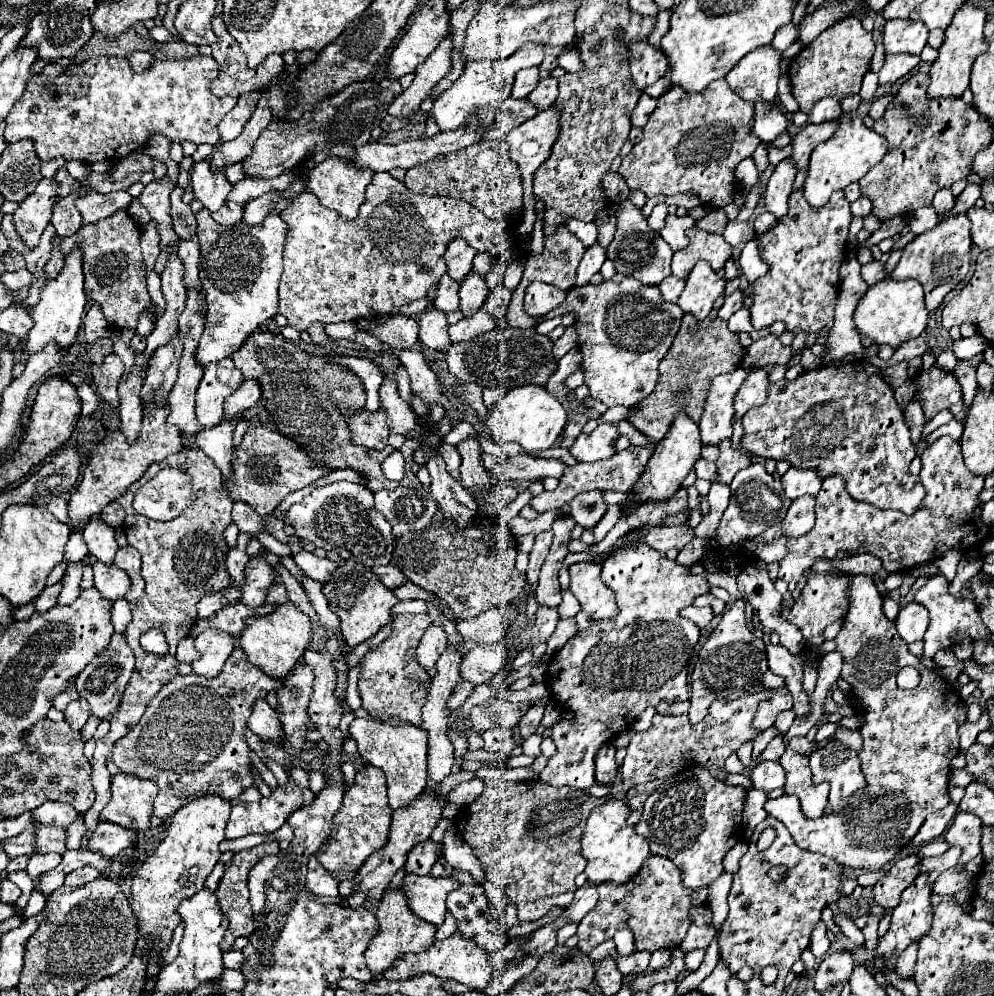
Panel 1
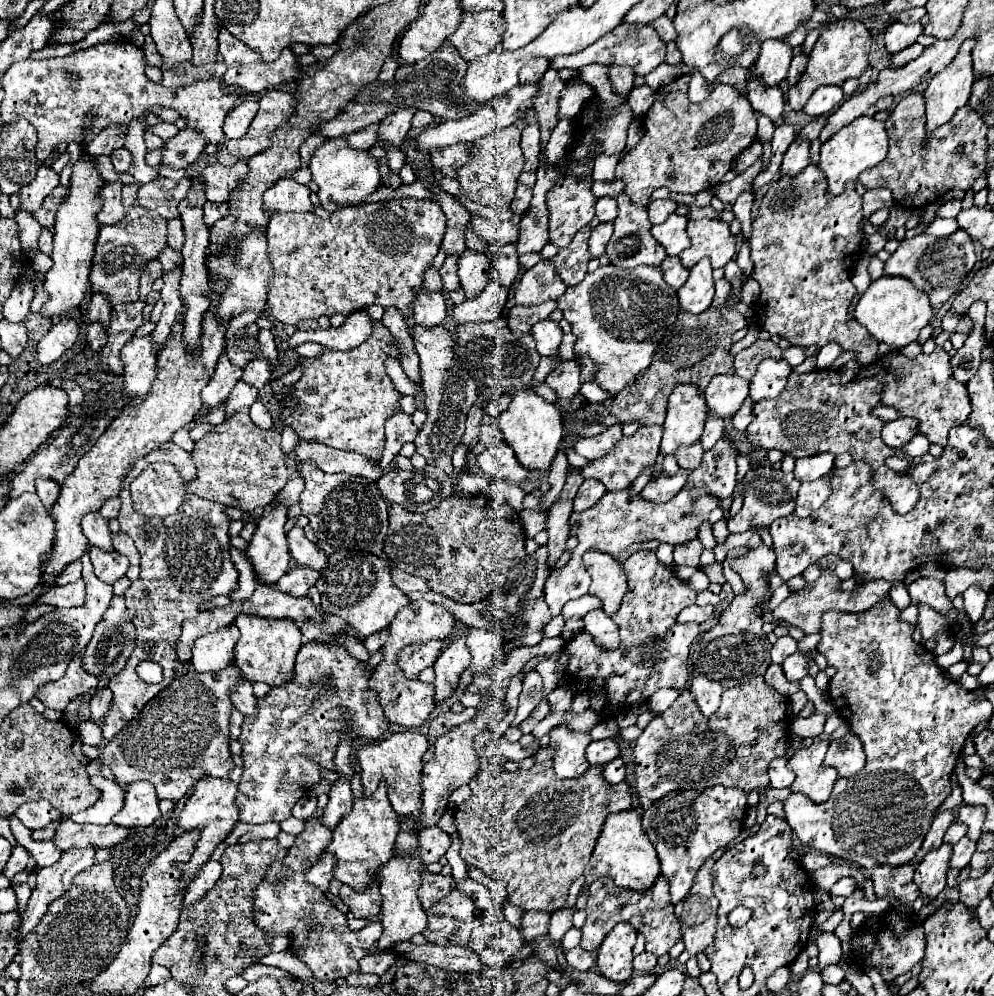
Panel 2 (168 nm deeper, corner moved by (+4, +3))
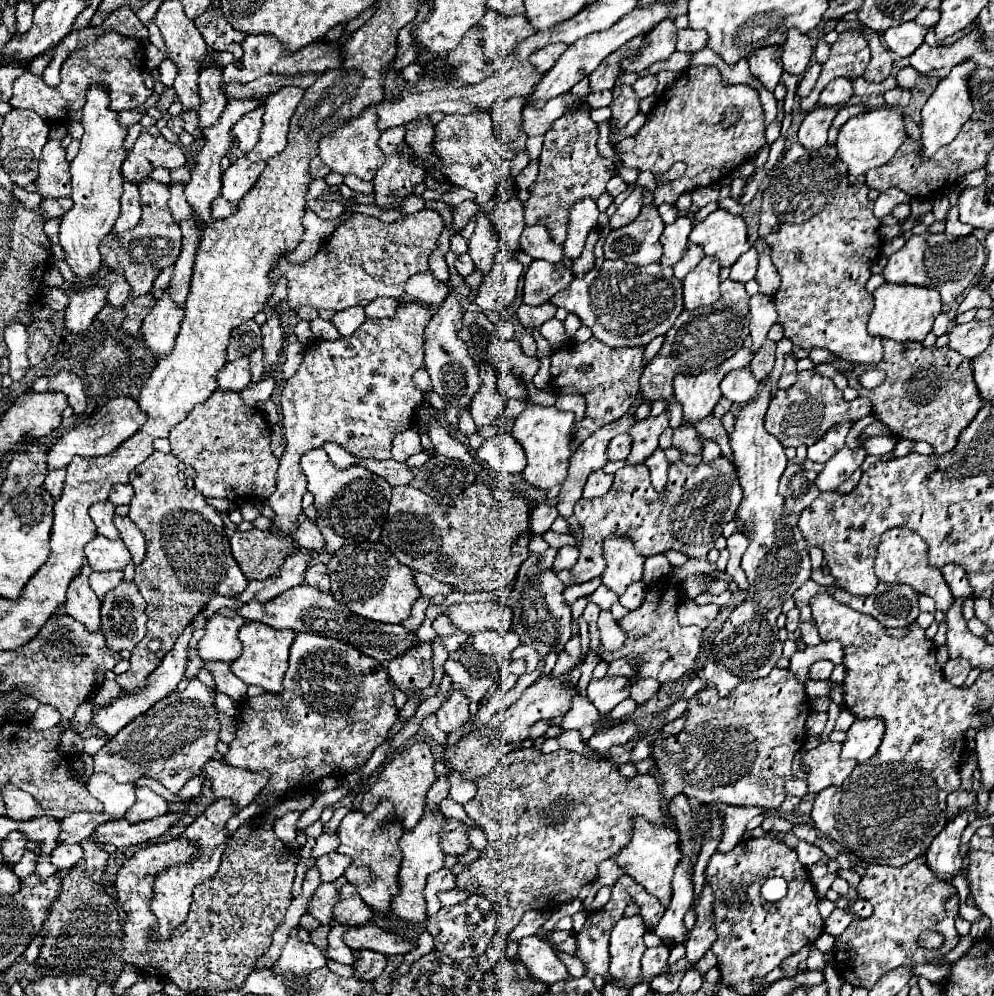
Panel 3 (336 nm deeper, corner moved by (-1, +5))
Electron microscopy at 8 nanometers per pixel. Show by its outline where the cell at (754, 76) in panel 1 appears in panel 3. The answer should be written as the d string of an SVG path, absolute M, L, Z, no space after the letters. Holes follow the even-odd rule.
M789 30L783 48L783 70L789 74L803 74L809 66L811 54L813 54L813 42L805 36L799 34L797 30Z

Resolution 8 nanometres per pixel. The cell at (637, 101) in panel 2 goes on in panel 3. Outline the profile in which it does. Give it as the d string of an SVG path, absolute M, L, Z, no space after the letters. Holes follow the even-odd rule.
M647 74L643 78L639 78L635 84L633 84L633 90L637 92L637 96L643 100L647 96L653 96L655 94L655 88L657 88L657 78L653 74Z

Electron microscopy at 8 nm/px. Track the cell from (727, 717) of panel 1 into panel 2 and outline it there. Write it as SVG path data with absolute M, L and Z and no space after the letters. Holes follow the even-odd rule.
M756 676L748 684L734 686L722 694L722 704L718 712L712 718L703 716L695 703L690 690L685 690L673 704L658 718L654 718L644 734L636 740L634 752L632 752L632 764L636 774L636 790L640 796L640 804L644 808L650 808L656 800L664 798L668 792L674 790L706 790L716 784L740 788L744 792L756 790L758 794L764 794L770 788L768 780L768 766L774 758L780 758L786 754L788 748L788 698L780 694L776 688L764 682L762 676Z

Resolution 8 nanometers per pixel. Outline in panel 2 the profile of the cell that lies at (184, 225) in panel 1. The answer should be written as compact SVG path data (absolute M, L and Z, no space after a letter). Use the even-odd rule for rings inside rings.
M158 176L156 180L140 186L138 202L142 208L156 210L164 220L178 216L178 202L190 190L190 178L170 180Z

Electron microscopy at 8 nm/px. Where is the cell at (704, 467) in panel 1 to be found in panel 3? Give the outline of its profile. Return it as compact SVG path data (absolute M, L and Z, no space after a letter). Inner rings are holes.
M681 426L673 432L673 446L679 452L699 454L703 450L703 436L691 426Z

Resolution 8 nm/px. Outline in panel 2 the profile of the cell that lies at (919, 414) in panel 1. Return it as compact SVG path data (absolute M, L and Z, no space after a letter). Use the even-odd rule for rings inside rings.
M898 418L898 420L886 422L882 428L882 440L890 448L902 448L916 434L916 426L918 422L914 418Z

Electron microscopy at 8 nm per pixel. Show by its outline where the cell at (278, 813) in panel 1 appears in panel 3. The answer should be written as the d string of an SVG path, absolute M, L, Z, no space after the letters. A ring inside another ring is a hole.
M297 634L291 654L289 668L283 680L283 692L261 694L257 698L245 698L237 710L237 736L229 744L225 760L231 766L245 768L251 772L269 772L267 786L255 796L255 802L271 812L279 802L293 794L309 790L309 784L317 784L325 776L337 776L353 772L363 766L377 746L387 740L391 726L397 722L397 706L389 692L389 676L385 668L367 658L359 650L319 634Z

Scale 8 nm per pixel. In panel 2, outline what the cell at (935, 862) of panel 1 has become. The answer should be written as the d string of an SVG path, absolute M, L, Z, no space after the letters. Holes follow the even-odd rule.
M964 836L958 844L954 844L954 852L952 852L950 866L952 868L966 868L970 864L970 858L972 858L974 852L976 852L976 842L970 842Z

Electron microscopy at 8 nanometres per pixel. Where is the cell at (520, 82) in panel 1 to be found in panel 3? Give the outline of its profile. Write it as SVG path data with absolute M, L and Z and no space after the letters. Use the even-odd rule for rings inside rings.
M551 44L551 46L545 46L543 50L537 50L535 54L531 54L529 62L533 64L535 72L543 74L543 72L547 72L547 70L555 64L555 60L559 58L559 54L561 54L565 48L567 48L567 44Z

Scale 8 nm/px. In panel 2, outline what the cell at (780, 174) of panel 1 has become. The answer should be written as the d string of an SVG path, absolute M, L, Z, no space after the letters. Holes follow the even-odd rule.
M798 136L798 138L794 138L794 142L790 144L790 148L784 154L780 174L798 176L798 172L802 172L808 164L810 164L810 140Z

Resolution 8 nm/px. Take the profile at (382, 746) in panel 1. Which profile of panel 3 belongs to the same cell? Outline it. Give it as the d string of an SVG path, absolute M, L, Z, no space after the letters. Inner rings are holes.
M413 742L409 746L405 746L401 752L397 752L385 766L383 770L379 772L377 780L371 784L371 788L365 792L363 796L363 806L361 810L363 812L371 812L377 802L381 798L389 798L395 806L395 814L401 818L405 830L411 830L423 816L423 810L425 810L425 794L427 790L433 786L435 782L435 772L433 772L433 764L435 764L435 758L431 754L431 748L429 744L425 742Z

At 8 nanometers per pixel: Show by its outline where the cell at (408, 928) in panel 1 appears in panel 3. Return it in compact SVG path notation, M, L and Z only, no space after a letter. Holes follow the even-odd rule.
M425 808L425 814L419 820L419 824L413 830L407 830L399 840L399 848L403 852L403 862L401 862L401 870L399 870L399 894L393 896L393 900L391 900L391 912L395 918L403 920L407 926L417 926L417 924L427 922L423 886L431 872L443 868L445 854L439 850L439 822L443 822L443 818L445 816L441 812L433 814L429 808Z

